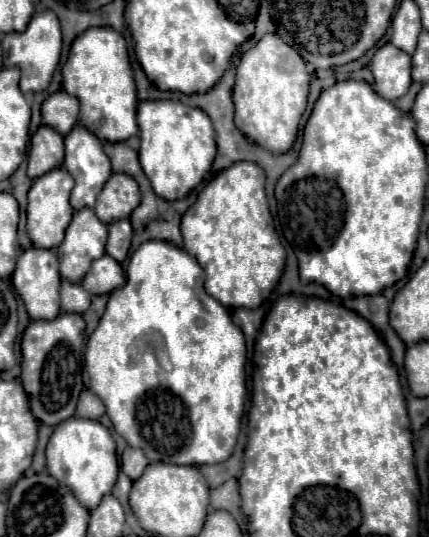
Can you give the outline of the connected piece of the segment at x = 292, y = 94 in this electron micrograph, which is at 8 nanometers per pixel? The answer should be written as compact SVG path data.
M267 33L255 47L241 55L235 69L235 125L247 139L271 153L287 153L297 137L299 121L307 107L307 95L309 73L305 71L305 61L293 47L285 45L277 33Z

